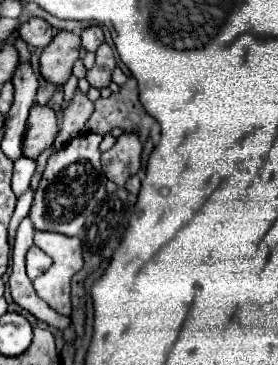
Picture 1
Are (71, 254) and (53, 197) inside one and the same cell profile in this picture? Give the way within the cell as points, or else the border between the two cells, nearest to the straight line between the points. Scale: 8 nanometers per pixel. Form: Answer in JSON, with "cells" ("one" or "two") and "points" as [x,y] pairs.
{"cells":"two","points":[[35,231],[57,232],[58,234],[63,234],[64,236],[71,237],[78,236]]}

